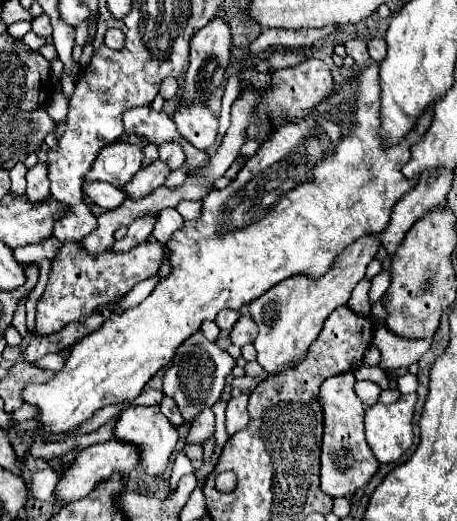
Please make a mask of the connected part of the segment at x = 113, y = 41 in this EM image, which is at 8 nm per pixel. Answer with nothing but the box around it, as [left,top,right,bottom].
[105,28,125,50]

